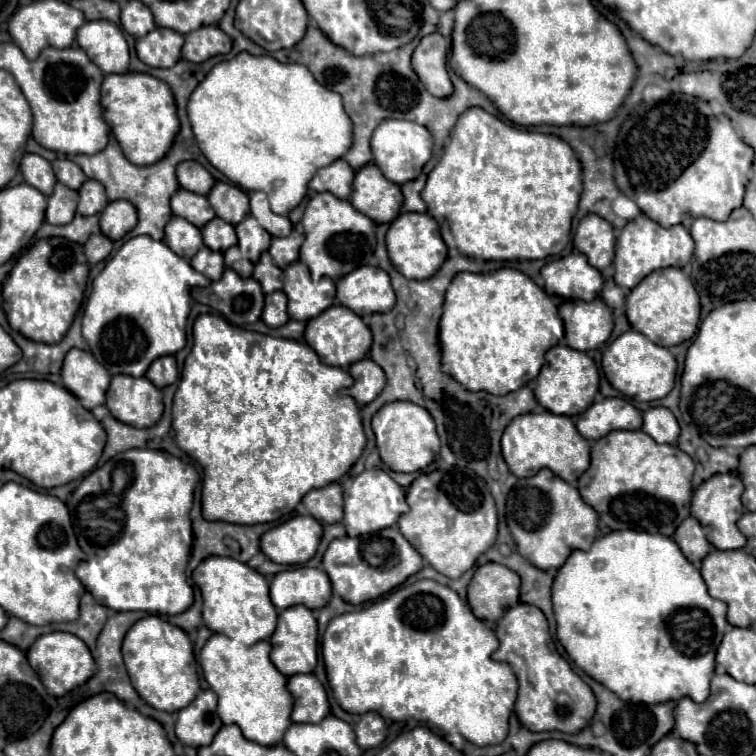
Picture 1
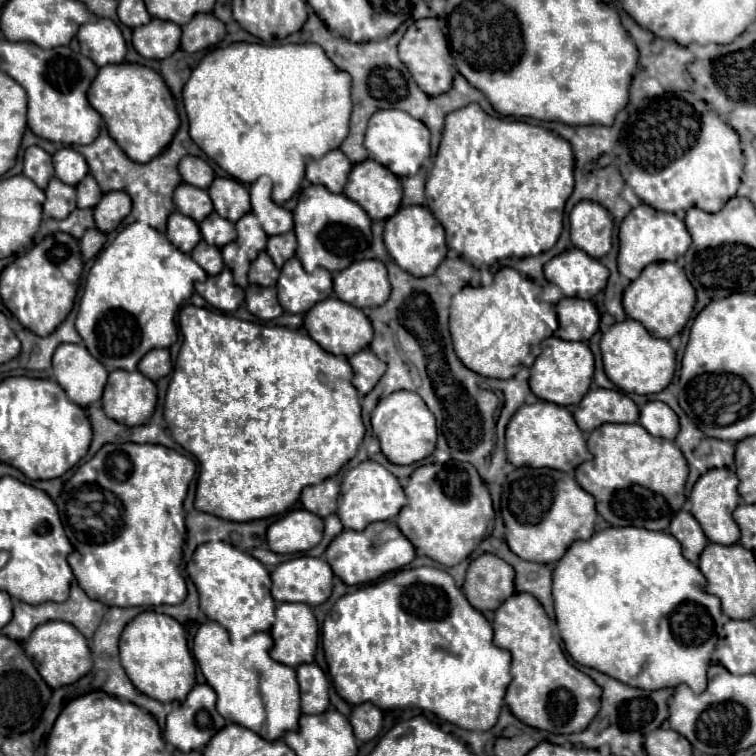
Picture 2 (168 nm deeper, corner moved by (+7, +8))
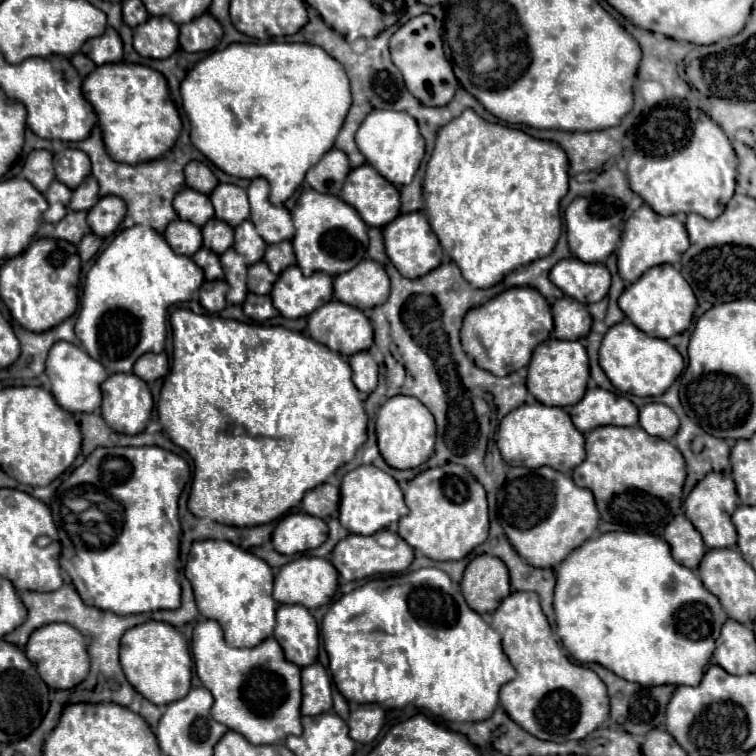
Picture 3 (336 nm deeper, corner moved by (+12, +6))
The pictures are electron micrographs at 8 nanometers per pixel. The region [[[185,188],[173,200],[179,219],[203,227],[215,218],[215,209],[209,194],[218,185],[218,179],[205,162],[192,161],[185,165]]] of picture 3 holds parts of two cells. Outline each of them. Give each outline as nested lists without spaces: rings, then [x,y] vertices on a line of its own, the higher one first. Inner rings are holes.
[[[192,161],[185,165],[185,186],[209,195],[218,185],[218,179],[205,162]]]
[[[187,186],[173,200],[173,206],[179,219],[190,221],[201,228],[207,224],[207,221],[215,218],[215,209],[210,196],[189,189]]]

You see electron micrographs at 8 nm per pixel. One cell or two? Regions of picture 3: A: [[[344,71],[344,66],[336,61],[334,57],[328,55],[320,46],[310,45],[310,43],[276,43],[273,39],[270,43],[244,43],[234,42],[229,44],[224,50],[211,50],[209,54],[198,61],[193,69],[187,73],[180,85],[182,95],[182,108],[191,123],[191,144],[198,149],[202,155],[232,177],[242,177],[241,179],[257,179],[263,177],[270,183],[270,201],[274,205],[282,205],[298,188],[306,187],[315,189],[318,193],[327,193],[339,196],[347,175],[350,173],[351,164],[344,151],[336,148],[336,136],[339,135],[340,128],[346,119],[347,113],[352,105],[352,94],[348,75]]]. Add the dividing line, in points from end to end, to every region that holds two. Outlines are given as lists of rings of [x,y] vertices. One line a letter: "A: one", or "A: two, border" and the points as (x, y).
A: two, border (335, 146), (330, 148), (305, 173), (304, 184)

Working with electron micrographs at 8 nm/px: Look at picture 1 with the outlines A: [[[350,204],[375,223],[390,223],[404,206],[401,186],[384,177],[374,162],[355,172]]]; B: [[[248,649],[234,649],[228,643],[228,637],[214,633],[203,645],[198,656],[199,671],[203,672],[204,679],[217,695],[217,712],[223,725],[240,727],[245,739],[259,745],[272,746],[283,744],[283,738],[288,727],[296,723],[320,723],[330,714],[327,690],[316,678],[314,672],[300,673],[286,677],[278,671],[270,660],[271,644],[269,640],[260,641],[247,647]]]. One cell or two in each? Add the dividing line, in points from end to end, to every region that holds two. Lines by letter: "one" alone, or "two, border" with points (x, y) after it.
A: one
B: two, border (288, 677), (287, 688), (293, 699), (290, 715), (292, 722)

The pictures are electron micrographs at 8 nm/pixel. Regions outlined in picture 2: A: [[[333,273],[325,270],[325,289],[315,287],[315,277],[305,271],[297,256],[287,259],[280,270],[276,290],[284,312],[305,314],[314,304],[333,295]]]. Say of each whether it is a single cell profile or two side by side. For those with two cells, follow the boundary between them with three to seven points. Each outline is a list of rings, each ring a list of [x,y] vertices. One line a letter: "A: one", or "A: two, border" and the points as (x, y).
A: one

